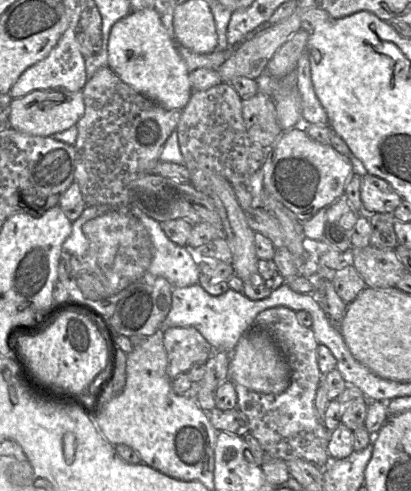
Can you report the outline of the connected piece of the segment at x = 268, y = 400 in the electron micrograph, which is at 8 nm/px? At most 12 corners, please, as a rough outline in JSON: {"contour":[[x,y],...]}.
{"contour":[[283,306],[252,329],[285,356],[290,385],[234,384],[237,408],[266,458],[332,459],[315,397],[324,378],[311,328]]}

